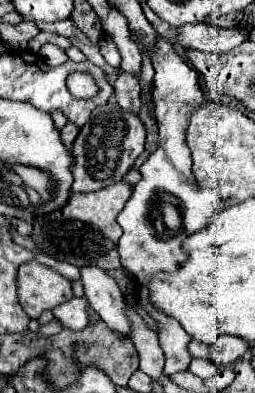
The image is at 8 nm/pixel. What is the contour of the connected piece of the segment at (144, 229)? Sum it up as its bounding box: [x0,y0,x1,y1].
[118,35,224,375]

